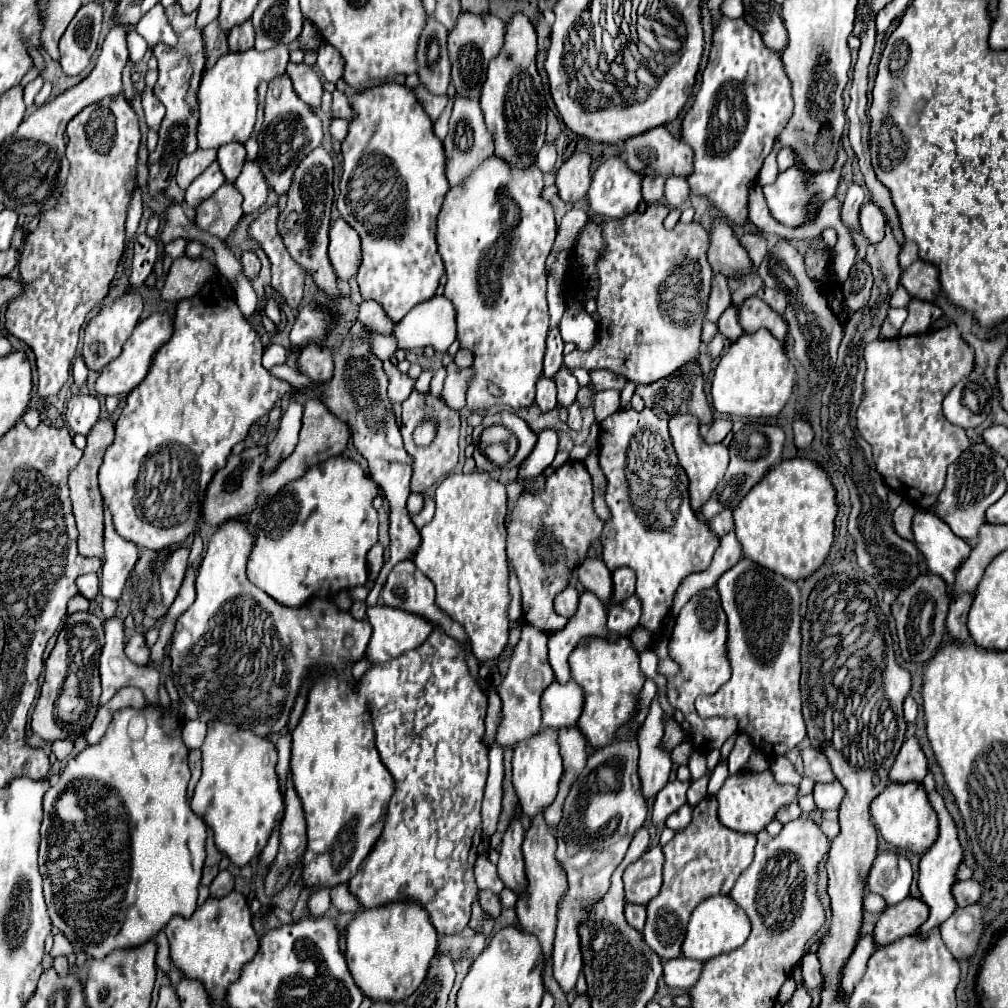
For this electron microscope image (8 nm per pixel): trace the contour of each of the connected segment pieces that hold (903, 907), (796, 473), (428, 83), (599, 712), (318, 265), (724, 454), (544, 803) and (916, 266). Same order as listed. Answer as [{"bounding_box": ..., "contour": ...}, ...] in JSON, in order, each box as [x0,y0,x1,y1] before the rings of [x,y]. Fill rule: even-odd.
[{"bounding_box":[874,896,928,946],"contour":[[[912,896],[904,898],[894,906],[888,906],[874,928],[876,946],[886,946],[918,932],[920,926],[926,922],[926,918],[928,918],[928,906]]]},{"bounding_box":[734,458,836,582],"contour":[[[792,458],[776,464],[742,498],[734,510],[734,524],[744,556],[796,582],[824,564],[834,540],[836,514],[836,490],[828,474],[812,460]]]},{"bounding_box":[416,18,450,96],"contour":[[[428,18],[428,24],[420,36],[416,50],[420,86],[426,86],[426,90],[440,96],[446,94],[450,84],[446,38],[448,38],[448,30],[442,24],[438,24],[434,18]]]},{"bounding_box":[568,636,644,748],"contour":[[[596,636],[590,642],[576,646],[568,658],[568,664],[572,670],[572,680],[584,690],[584,710],[578,720],[578,728],[594,748],[602,748],[612,742],[616,730],[630,718],[630,714],[634,714],[634,696],[644,684],[638,652],[626,636],[614,642]]]},{"bounding_box":[276,146,340,296],"contour":[[[318,146],[312,150],[294,170],[294,182],[286,194],[288,202],[286,208],[280,212],[276,228],[286,244],[288,254],[298,262],[302,268],[308,270],[308,274],[314,278],[314,282],[324,288],[328,294],[338,296],[340,290],[336,286],[334,268],[330,266],[328,258],[328,226],[330,226],[330,206],[334,200],[332,190],[332,158],[330,154]]]},{"bounding_box":[670,414,728,512],"contour":[[[682,414],[682,416],[674,416],[670,420],[670,436],[674,440],[674,448],[680,460],[680,466],[686,470],[688,480],[690,480],[690,500],[692,500],[692,508],[698,512],[700,506],[708,500],[708,496],[714,492],[716,484],[720,482],[720,478],[724,476],[726,468],[728,468],[728,448],[718,442],[718,444],[708,444],[702,442],[702,436],[698,434],[698,418]]]},{"bounding_box":[512,730,562,818],"contour":[[[540,730],[534,734],[534,738],[528,738],[526,742],[518,742],[514,746],[514,756],[512,756],[512,784],[520,800],[522,812],[532,818],[540,810],[548,808],[558,792],[558,780],[562,776],[562,756],[560,756],[560,746],[558,746],[558,732],[556,730]]]},{"bounding_box":[900,260,940,300],"contour":[[[916,260],[908,270],[902,272],[900,284],[916,300],[936,300],[936,296],[940,292],[938,268],[930,262]]]}]

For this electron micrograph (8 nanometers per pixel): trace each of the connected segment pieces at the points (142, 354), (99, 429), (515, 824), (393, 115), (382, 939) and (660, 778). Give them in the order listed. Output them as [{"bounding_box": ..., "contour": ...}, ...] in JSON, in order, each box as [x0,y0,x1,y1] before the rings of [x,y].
[{"bounding_box":[96,312,172,396],"contour":[[[160,312],[150,314],[148,318],[140,320],[138,326],[134,328],[132,336],[126,340],[126,346],[122,348],[122,354],[118,358],[114,358],[114,362],[110,362],[110,366],[106,366],[98,380],[96,380],[96,392],[100,396],[128,396],[134,386],[138,386],[142,382],[142,378],[148,374],[148,366],[152,360],[152,354],[172,336],[172,318],[164,316]]]},{"bounding_box":[70,418,114,560],"contour":[[[110,418],[106,420],[98,420],[94,424],[94,428],[90,430],[90,434],[86,436],[88,444],[84,450],[84,456],[80,460],[80,464],[76,466],[76,470],[70,474],[70,498],[74,504],[74,518],[76,518],[76,526],[78,526],[78,552],[86,558],[98,558],[102,560],[104,554],[104,516],[102,516],[102,496],[98,492],[98,468],[102,464],[104,452],[106,448],[112,444],[114,440],[114,422]]]},{"bounding_box":[498,820,526,896],"contour":[[[512,820],[508,832],[502,840],[500,860],[498,860],[498,878],[502,878],[504,888],[510,888],[516,896],[520,896],[526,890],[526,878],[524,878],[524,862],[522,862],[522,844],[524,828],[518,820]]]},{"bounding_box":[336,82,448,320],"contour":[[[388,82],[352,94],[350,108],[354,118],[342,142],[344,174],[340,180],[340,196],[336,200],[340,216],[362,238],[362,264],[356,274],[364,300],[376,300],[392,320],[406,316],[416,304],[436,294],[440,276],[444,274],[442,258],[436,250],[436,216],[440,212],[448,180],[444,176],[442,142],[432,132],[432,122],[422,110],[412,88]]]},{"bounding_box":[346,900,438,1002],"contour":[[[404,900],[404,902],[390,902],[384,906],[368,908],[358,912],[350,924],[346,926],[346,962],[350,968],[350,974],[358,988],[372,1000],[392,1000],[400,1002],[408,998],[424,980],[426,970],[430,966],[430,960],[436,956],[438,942],[436,942],[436,930],[420,904]]]},{"bounding_box":[638,692,672,798],"contour":[[[658,692],[650,706],[650,712],[642,726],[642,734],[638,734],[640,746],[640,780],[644,798],[656,796],[664,784],[668,782],[672,770],[670,752],[664,748],[662,742],[662,715],[663,710],[658,702]]]}]

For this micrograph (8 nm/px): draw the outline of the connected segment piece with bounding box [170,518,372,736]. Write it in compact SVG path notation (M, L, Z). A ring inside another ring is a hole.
M240 518L226 520L210 538L206 556L196 576L196 600L182 614L184 642L180 644L180 618L172 634L172 682L184 704L188 720L210 722L214 718L226 724L250 728L258 736L270 736L286 726L300 682L308 668L316 664L330 664L332 668L338 666L336 670L342 670L346 662L356 662L368 648L372 626L368 620L354 620L348 612L338 610L332 602L320 598L312 598L298 608L278 604L246 578L246 560L250 550L254 550L254 534ZM346 636L354 638L350 648L344 646Z

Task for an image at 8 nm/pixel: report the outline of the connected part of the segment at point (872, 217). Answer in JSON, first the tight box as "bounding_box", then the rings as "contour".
{"bounding_box":[860,202,886,244],"contour":[[[872,202],[864,204],[860,210],[860,230],[870,244],[880,242],[886,234],[886,218]]]}

